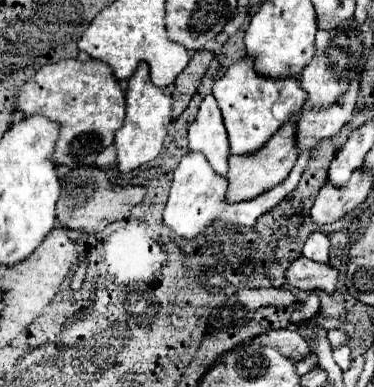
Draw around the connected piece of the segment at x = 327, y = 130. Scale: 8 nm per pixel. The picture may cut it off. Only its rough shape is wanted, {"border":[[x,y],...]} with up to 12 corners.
{"border":[[349,88],[331,108],[303,112],[297,146],[311,150],[335,136],[351,118],[357,90]]}

